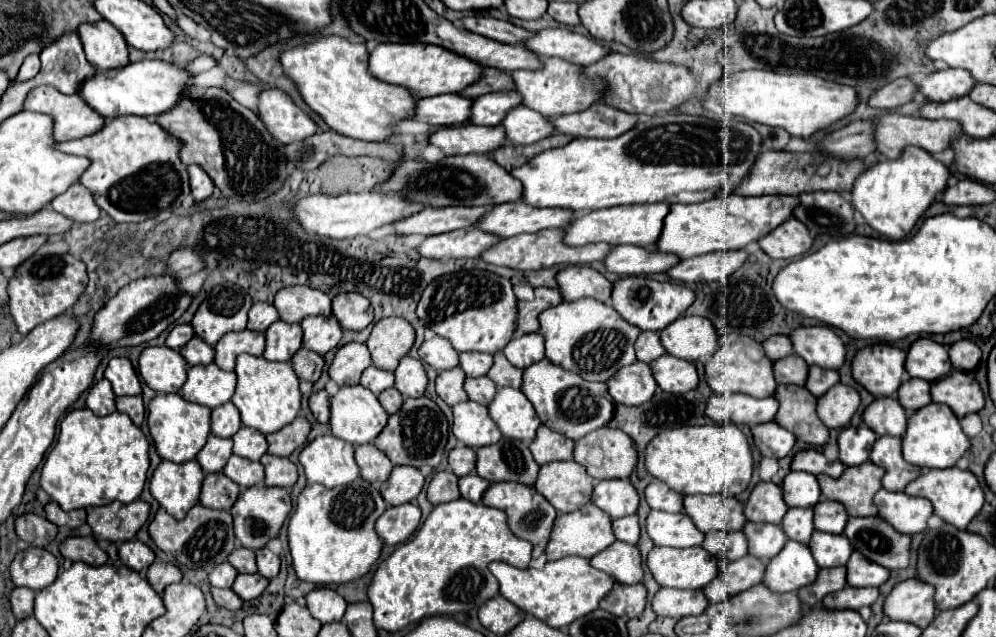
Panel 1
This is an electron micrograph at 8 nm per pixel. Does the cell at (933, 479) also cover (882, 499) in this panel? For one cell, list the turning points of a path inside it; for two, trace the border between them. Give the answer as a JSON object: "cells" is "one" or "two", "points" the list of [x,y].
{"cells":"two","points":[[905,492],[910,496],[919,496],[930,500],[934,507],[934,513]]}

